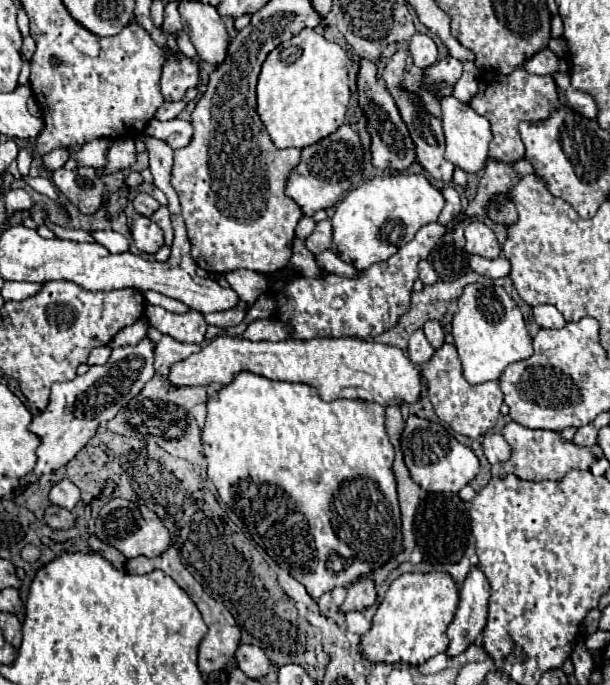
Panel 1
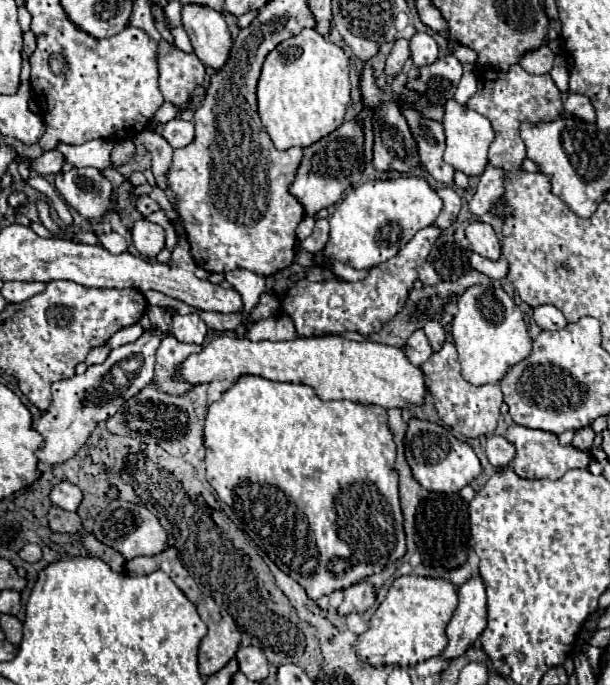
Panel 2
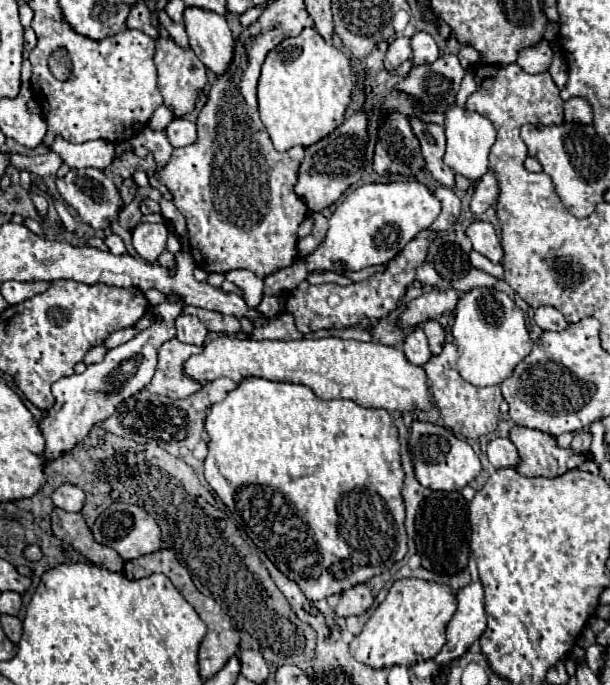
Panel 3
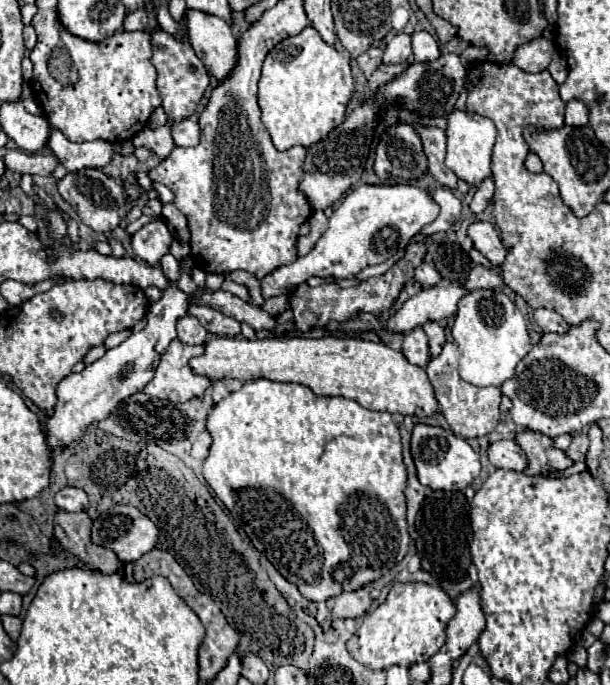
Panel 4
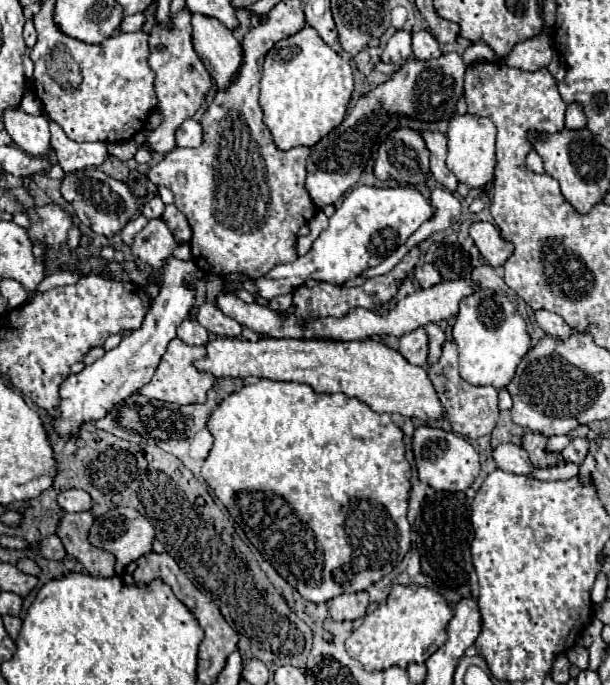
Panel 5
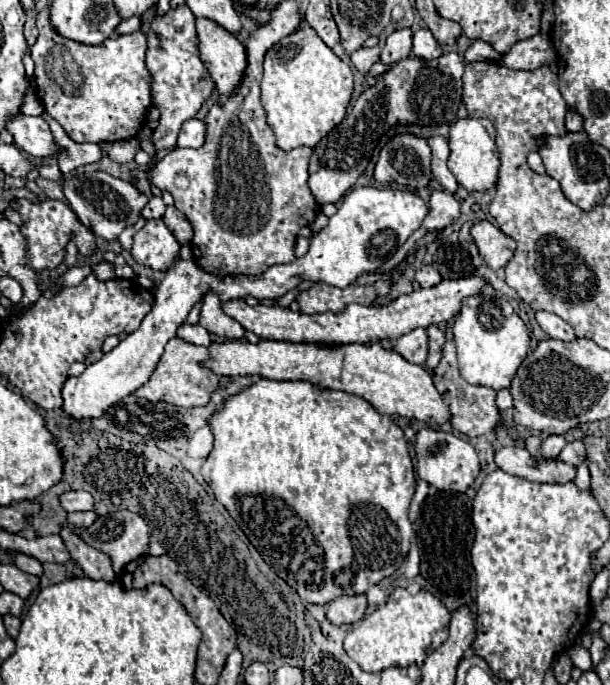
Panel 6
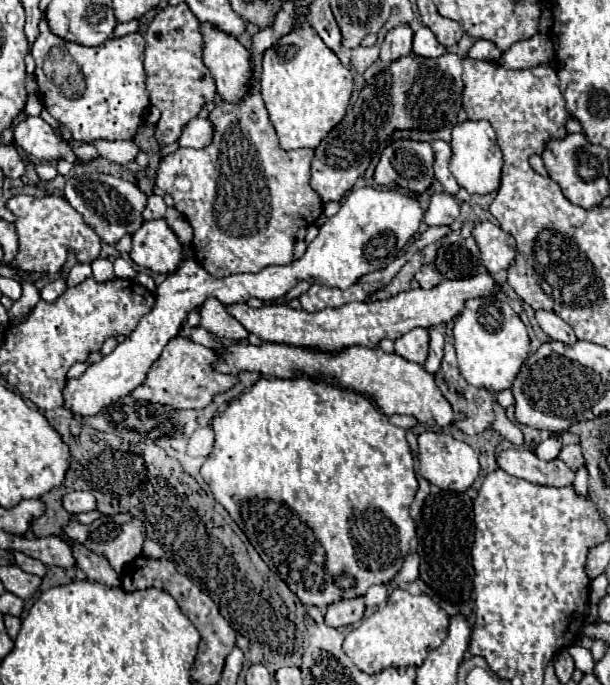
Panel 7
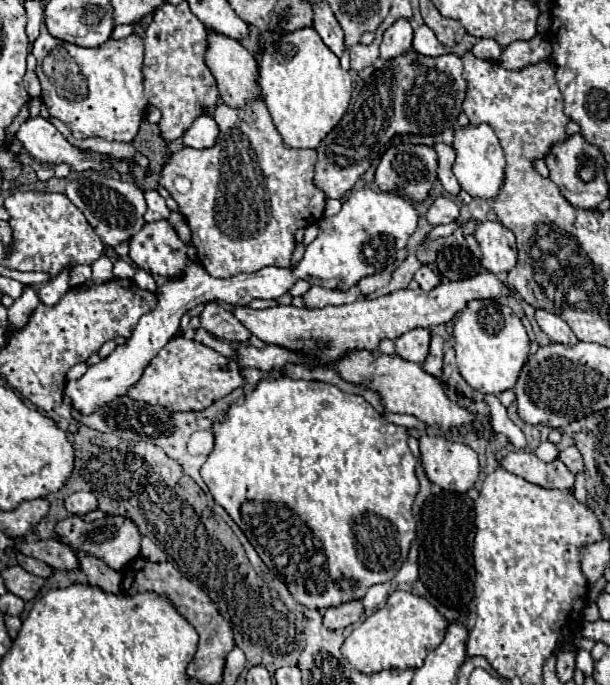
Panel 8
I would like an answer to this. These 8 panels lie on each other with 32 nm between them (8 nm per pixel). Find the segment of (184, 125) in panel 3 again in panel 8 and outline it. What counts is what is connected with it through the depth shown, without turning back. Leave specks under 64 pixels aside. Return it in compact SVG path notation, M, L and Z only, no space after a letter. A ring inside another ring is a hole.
M200 116L194 120L190 130L184 134L184 144L192 148L210 148L218 138L218 124L212 116Z

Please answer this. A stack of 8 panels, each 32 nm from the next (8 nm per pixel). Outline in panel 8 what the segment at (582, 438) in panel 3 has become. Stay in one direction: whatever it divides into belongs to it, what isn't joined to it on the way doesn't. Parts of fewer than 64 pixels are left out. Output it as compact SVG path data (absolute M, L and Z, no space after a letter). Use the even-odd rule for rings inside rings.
M568 446L566 450L562 450L558 454L558 458L566 464L566 468L572 472L572 474L580 474L584 470L584 464L582 464L582 456L578 452L576 446Z

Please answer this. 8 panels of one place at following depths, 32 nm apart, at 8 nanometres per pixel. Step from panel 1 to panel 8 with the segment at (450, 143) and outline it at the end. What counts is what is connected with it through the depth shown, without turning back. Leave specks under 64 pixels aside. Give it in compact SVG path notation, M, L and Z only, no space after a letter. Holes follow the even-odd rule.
M468 124L466 128L458 128L454 140L454 152L456 152L454 176L458 178L462 190L466 190L474 198L496 198L504 184L506 162L494 130L488 124L482 126Z

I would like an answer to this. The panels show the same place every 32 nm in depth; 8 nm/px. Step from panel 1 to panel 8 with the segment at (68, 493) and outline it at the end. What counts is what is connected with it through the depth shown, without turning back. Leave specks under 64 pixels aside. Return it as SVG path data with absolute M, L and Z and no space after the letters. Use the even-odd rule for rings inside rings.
M74 492L72 496L68 496L64 500L64 504L66 504L66 510L70 514L78 514L78 516L88 514L88 512L98 508L98 500L90 492Z

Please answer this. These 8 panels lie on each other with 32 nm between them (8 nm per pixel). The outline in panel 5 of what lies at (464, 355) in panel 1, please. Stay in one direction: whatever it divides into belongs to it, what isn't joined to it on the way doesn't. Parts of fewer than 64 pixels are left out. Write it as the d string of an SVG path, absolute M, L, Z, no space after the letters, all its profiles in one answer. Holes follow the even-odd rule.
M476 290L460 302L452 334L458 346L460 376L474 386L494 386L496 390L504 388L514 378L520 360L530 350L526 322L504 294L492 290Z

